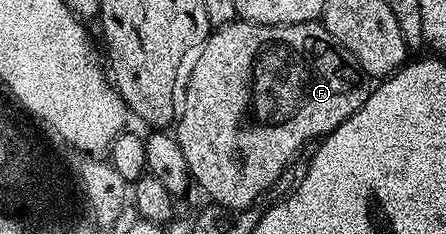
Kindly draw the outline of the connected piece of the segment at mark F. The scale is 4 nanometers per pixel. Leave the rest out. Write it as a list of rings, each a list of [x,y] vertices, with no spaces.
[[[236,18],[231,24],[223,28],[216,28],[202,48],[198,49],[194,57],[195,65],[191,68],[191,73],[187,76],[187,89],[181,92],[181,107],[177,112],[177,123],[173,128],[173,135],[179,139],[181,150],[185,153],[185,162],[191,171],[192,181],[196,185],[203,187],[203,192],[208,196],[208,201],[214,202],[220,208],[228,210],[238,210],[240,208],[250,208],[258,205],[259,195],[270,193],[271,187],[279,181],[280,176],[288,171],[287,163],[298,154],[303,148],[306,140],[312,142],[329,135],[345,118],[357,114],[357,110],[367,100],[369,91],[368,81],[365,79],[362,70],[355,63],[353,54],[325,30],[322,22],[312,22],[310,24],[254,24],[248,20]]]

